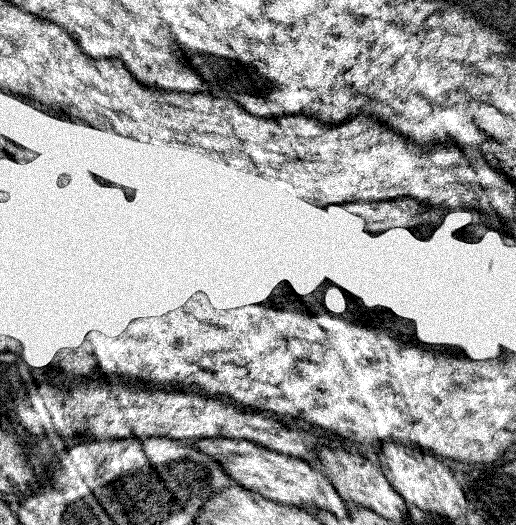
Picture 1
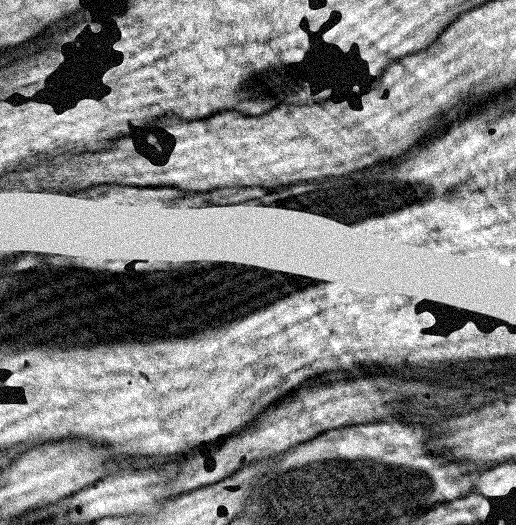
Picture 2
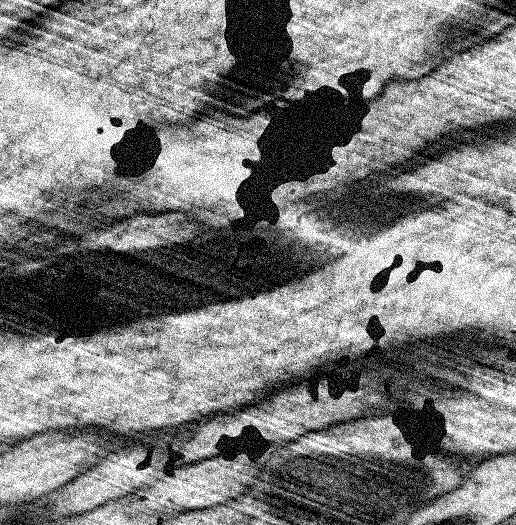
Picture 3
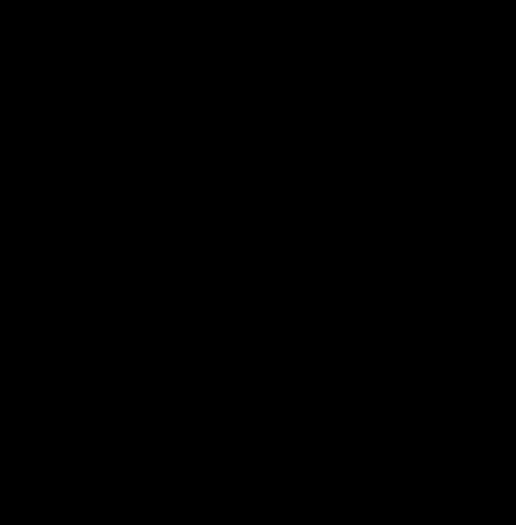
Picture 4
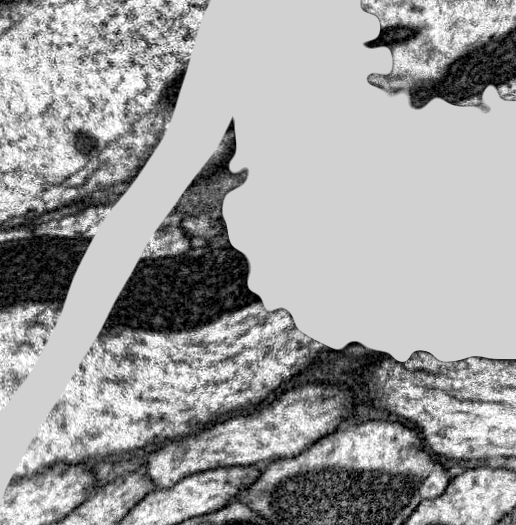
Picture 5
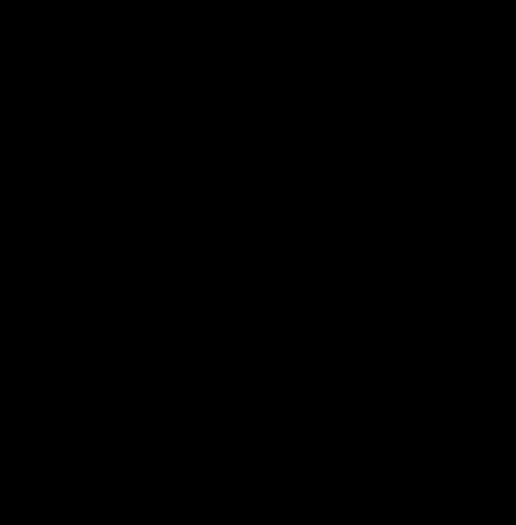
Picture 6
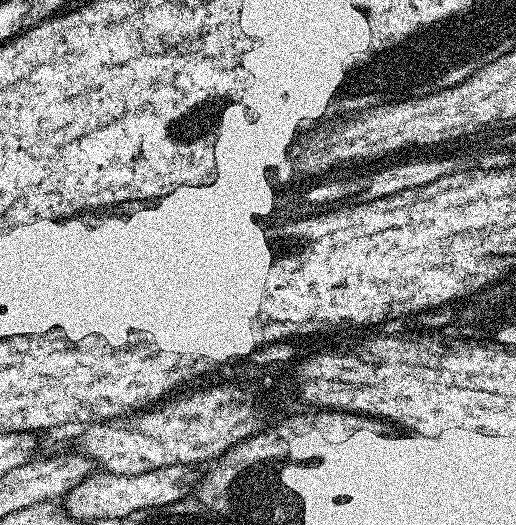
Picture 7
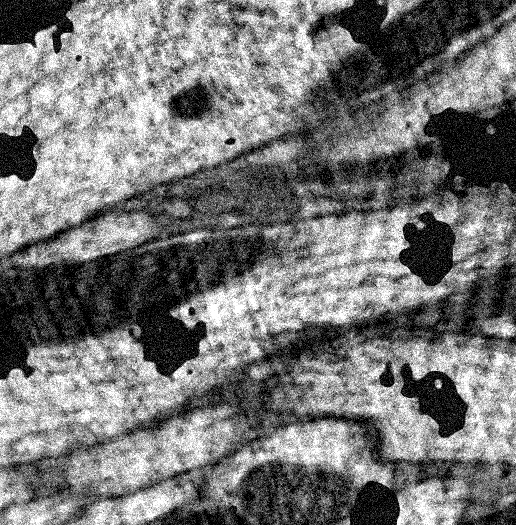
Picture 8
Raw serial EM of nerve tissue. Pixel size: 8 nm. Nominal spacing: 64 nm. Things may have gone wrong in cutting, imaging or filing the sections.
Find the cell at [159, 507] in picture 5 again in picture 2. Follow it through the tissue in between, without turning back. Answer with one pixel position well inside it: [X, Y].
[212, 509]

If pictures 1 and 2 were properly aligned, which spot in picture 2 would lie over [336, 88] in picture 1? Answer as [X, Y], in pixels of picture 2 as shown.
[195, 88]

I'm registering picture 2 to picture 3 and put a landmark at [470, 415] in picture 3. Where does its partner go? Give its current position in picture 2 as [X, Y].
[472, 429]

